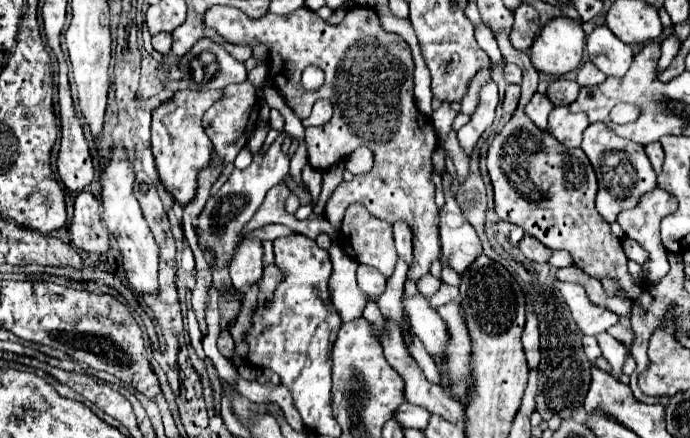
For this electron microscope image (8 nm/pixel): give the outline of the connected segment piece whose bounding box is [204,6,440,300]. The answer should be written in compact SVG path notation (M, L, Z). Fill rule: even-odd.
M212 6L204 14L204 26L216 30L224 40L236 46L268 46L268 82L280 90L298 118L308 118L318 98L332 102L334 116L330 122L306 128L306 146L318 152L308 154L308 162L328 162L328 166L332 166L358 146L368 146L374 152L374 168L368 174L354 176L352 182L342 182L326 202L324 216L334 226L336 244L344 212L350 204L364 204L372 216L384 222L404 220L414 234L414 262L410 262L408 268L402 300L420 294L418 280L430 272L430 264L440 256L438 208L434 204L434 184L430 180L430 156L436 148L436 134L430 118L422 116L414 104L414 62L410 46L398 34L384 32L376 12L364 6L352 6L346 18L336 26L328 24L306 6L288 16L268 12L258 20L230 6ZM312 64L326 74L326 80L318 92L304 92L300 74Z

